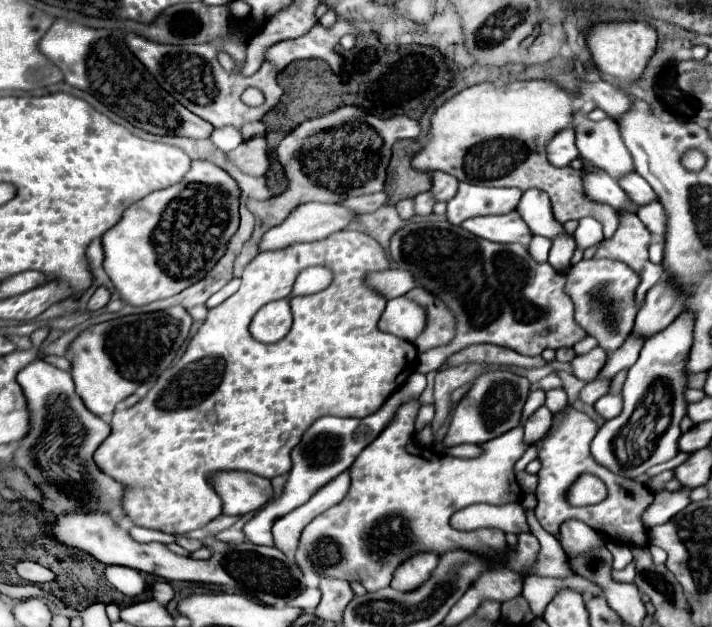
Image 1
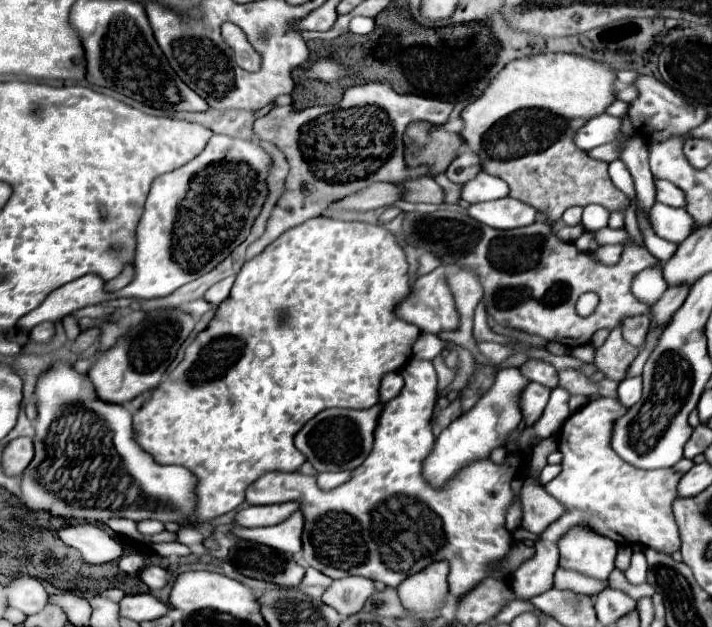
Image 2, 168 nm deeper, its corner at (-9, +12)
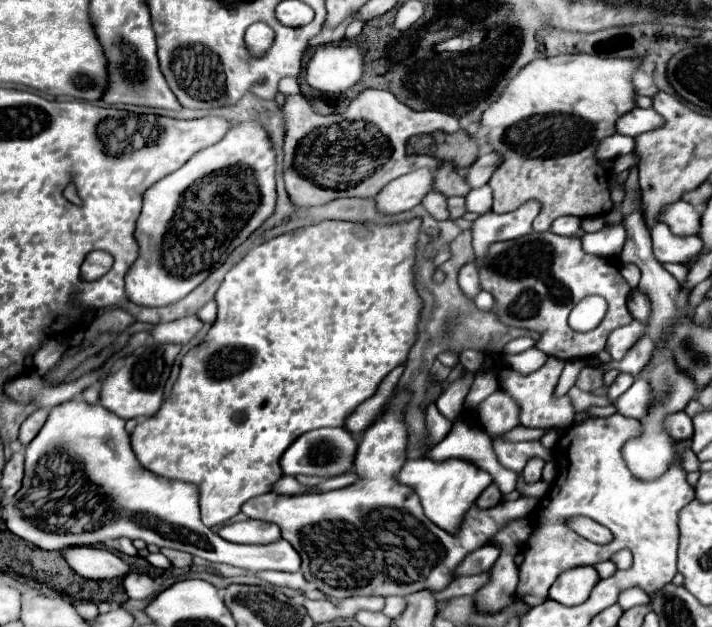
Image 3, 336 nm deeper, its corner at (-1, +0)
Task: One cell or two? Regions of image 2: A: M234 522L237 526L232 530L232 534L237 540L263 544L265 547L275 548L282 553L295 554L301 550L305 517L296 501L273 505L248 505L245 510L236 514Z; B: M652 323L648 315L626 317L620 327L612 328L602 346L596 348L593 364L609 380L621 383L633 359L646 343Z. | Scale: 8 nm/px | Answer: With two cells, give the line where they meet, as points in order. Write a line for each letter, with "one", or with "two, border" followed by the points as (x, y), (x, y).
A: two, border (299, 510), (296, 509), (283, 521), (273, 525), (237, 526)
B: two, border (620, 327), (623, 337), (639, 349)

